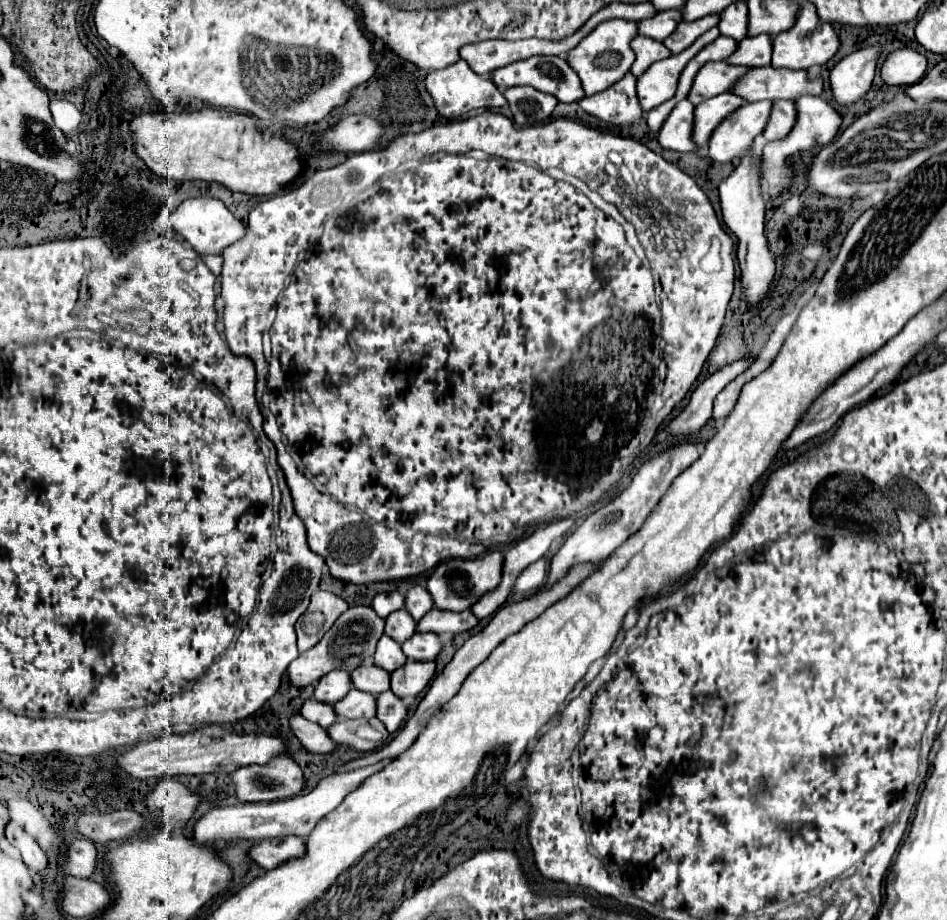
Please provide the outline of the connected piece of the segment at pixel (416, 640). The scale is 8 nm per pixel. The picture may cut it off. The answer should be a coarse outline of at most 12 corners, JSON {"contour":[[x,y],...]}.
{"contour":[[434,632],[402,644],[408,660],[434,660],[442,644]]}

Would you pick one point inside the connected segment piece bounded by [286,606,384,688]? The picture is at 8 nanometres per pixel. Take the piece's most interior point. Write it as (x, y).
(351, 641)

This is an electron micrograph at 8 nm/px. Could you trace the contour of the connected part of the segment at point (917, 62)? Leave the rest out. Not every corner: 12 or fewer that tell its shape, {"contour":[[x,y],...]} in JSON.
{"contour":[[910,48],[886,56],[880,76],[904,88],[922,80],[928,62]]}

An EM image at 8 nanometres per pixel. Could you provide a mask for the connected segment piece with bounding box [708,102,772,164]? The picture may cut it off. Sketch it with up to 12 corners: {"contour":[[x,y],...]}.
{"contour":[[746,102],[716,126],[708,156],[732,162],[750,150],[772,102]]}

